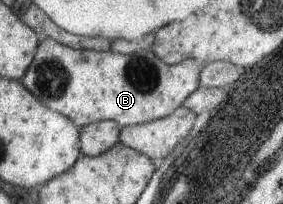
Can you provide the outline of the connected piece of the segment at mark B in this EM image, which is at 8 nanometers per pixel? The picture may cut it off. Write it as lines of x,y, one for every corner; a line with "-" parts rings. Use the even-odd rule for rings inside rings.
46,37
36,48
34,62
20,80
49,110
59,110
77,128
115,121
119,126
142,125
175,112
199,86
201,61
187,59
168,65
150,49
134,53
94,51
64,45

